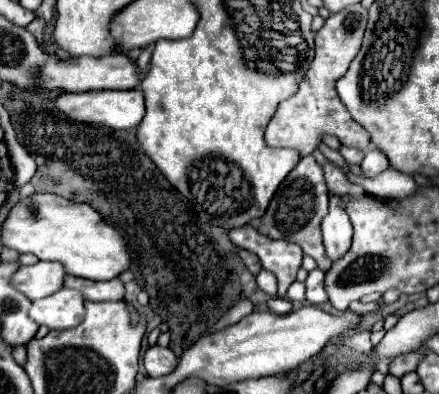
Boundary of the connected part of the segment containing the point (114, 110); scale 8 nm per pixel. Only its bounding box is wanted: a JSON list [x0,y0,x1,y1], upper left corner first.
[54,88,146,130]

